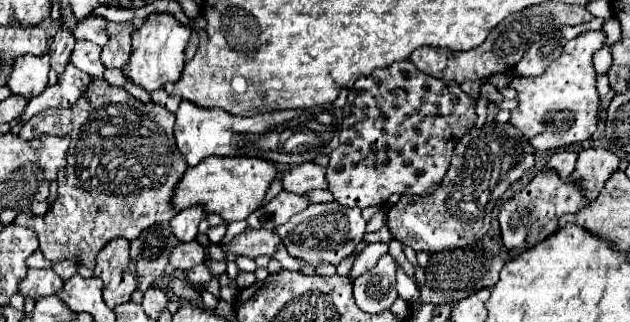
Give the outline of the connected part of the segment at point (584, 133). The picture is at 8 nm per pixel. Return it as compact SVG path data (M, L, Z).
M602 30L582 32L566 42L562 56L552 62L542 76L514 78L510 86L518 92L518 108L512 110L510 122L522 130L536 150L552 150L588 140L598 126L598 92L592 56L604 46Z

